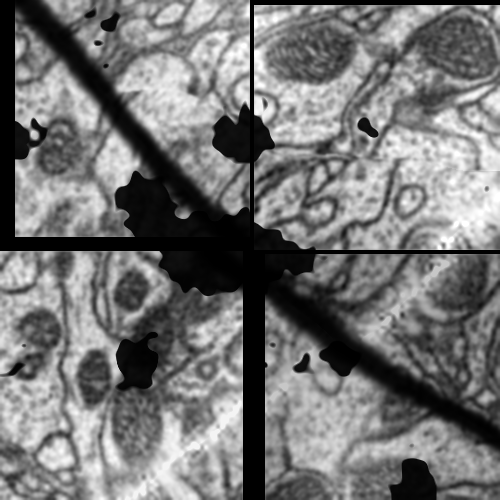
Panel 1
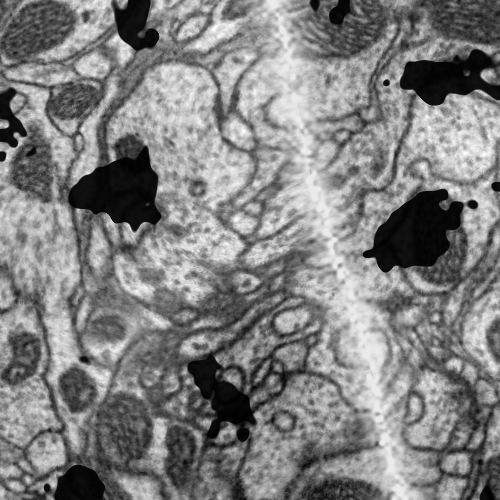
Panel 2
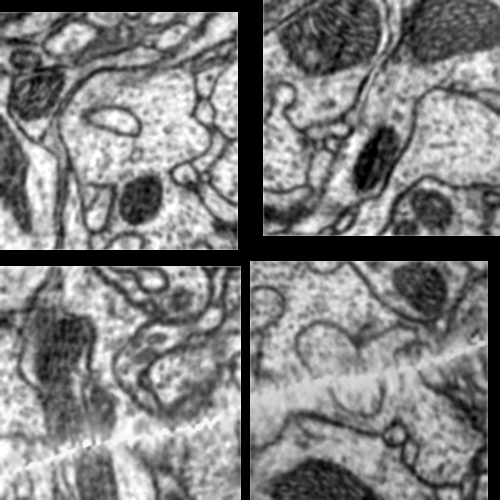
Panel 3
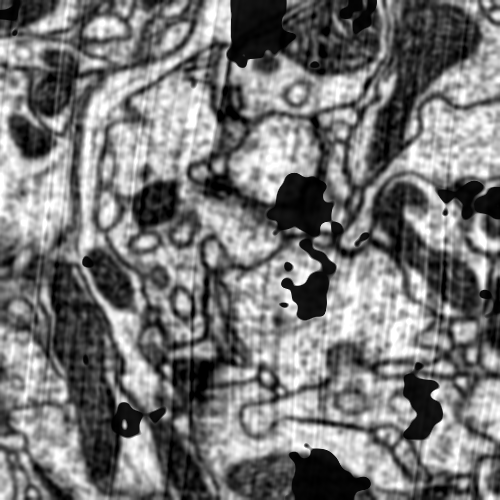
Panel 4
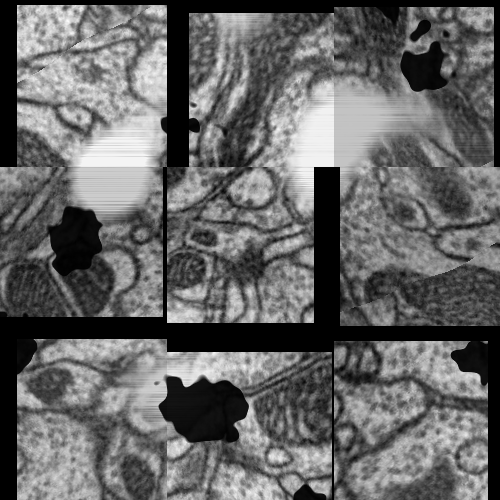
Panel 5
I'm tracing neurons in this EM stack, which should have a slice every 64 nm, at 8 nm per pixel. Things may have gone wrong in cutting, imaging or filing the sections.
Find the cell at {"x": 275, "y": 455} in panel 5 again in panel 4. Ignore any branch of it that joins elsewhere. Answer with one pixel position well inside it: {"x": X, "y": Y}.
{"x": 296, "y": 95}

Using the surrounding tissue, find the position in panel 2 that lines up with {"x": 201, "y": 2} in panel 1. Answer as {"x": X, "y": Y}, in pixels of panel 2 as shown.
{"x": 222, "y": 14}

